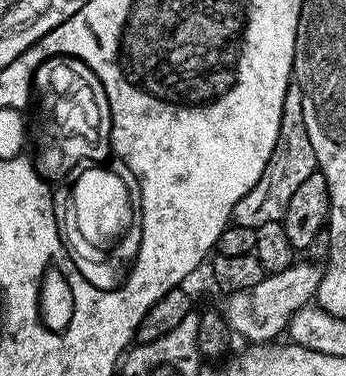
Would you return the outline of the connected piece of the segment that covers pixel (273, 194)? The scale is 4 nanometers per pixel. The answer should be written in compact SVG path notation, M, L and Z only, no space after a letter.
M293 83L286 91L278 143L266 163L266 171L262 171L255 187L245 197L238 199L232 212L232 221L242 227L255 230L262 227L262 223L283 221L286 207L290 207L290 199L294 191L298 191L298 186L304 180L310 179L310 175L315 172L317 172L317 167L314 147L310 147L310 135L306 135L306 118L302 116L302 87Z

